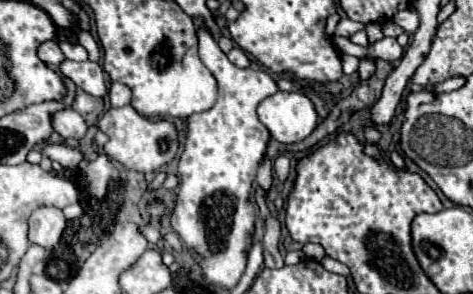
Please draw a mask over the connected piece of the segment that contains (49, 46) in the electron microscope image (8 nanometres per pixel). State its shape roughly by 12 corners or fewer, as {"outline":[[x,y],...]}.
{"outline":[[47,41],[37,55],[43,63],[59,67],[65,61],[57,41]]}

